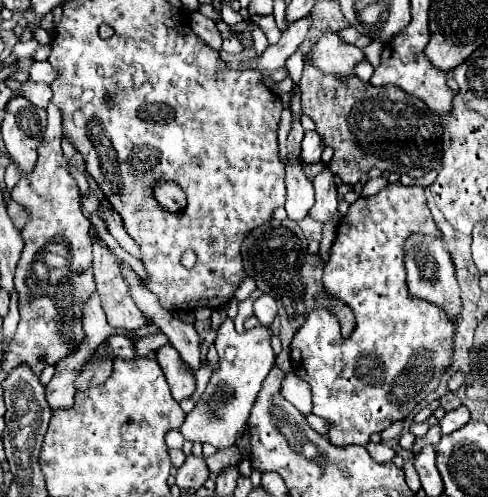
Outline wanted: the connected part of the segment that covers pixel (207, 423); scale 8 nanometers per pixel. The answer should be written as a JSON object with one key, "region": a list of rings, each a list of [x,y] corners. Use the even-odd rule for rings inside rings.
{"region":[[[226,319],[218,329],[216,351],[218,351],[218,371],[212,373],[206,391],[202,393],[196,407],[186,415],[180,433],[184,439],[196,443],[210,443],[216,449],[232,447],[236,435],[246,427],[248,413],[256,401],[258,391],[262,389],[262,381],[274,367],[274,351],[270,347],[270,329],[254,327],[244,333],[236,333],[232,319]]]}

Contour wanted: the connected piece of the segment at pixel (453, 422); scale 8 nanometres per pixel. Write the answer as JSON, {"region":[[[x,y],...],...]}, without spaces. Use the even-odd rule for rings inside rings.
{"region":[[[460,405],[458,409],[446,413],[446,417],[440,421],[440,427],[442,427],[442,433],[448,435],[452,431],[462,429],[468,421],[470,421],[470,411],[466,409],[466,405]]]}

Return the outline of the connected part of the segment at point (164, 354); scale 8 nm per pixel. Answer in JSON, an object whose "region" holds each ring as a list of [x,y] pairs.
{"region":[[[170,343],[156,351],[156,361],[160,363],[160,367],[166,375],[172,397],[176,401],[192,397],[192,393],[196,391],[194,373],[192,373],[192,369],[188,369],[188,365],[184,365],[184,361],[180,361],[180,355],[176,353],[176,349],[172,349]]]}

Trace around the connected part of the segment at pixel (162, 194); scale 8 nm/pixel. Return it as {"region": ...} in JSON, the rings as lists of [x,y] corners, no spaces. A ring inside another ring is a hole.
{"region":[[[158,181],[156,189],[152,191],[152,197],[156,197],[156,203],[172,213],[180,213],[186,205],[184,191],[174,181]]]}

